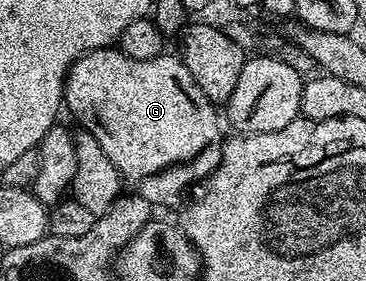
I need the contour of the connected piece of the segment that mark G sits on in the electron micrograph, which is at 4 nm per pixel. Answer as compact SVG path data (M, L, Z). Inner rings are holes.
M109 46L106 48L96 48L93 52L88 52L84 56L79 56L73 62L71 68L68 69L68 75L64 78L64 102L63 107L72 111L74 119L80 123L79 127L83 131L90 133L98 142L98 146L102 146L102 150L106 150L106 158L110 158L110 162L114 162L114 166L122 177L123 183L128 184L135 195L146 198L153 206L160 204L176 204L181 203L180 195L187 190L188 187L199 185L207 180L208 175L220 164L222 155L222 135L220 136L220 120L222 124L222 116L216 113L217 105L206 98L206 94L199 89L198 83L194 82L194 78L190 76L189 70L184 65L184 61L180 58L168 56L169 54L161 54L150 58L149 60L135 60L130 58L126 53L120 51L119 47Z

